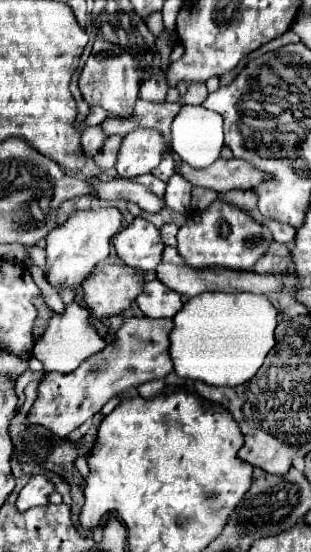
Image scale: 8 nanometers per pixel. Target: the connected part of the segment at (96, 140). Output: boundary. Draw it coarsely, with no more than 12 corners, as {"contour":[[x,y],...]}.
{"contour":[[100,125],[84,129],[80,137],[86,157],[100,151],[106,135]]}

